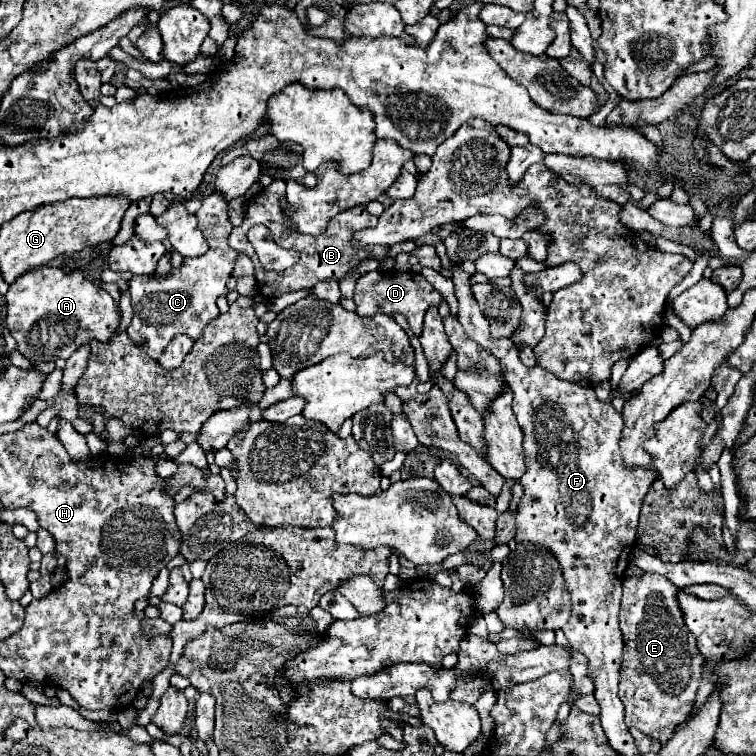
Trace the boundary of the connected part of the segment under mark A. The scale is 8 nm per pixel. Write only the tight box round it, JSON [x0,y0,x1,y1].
[8,266,122,362]

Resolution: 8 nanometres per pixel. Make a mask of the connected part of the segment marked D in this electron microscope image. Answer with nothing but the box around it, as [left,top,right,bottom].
[354,270,442,336]

